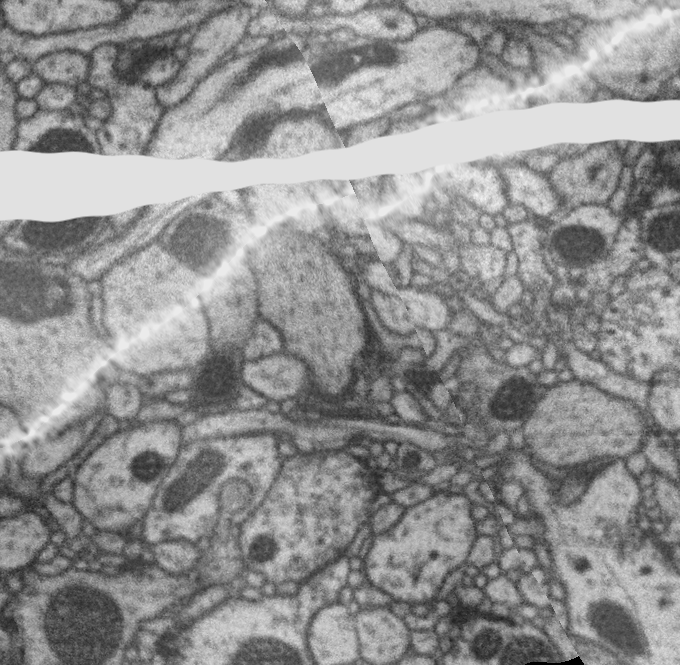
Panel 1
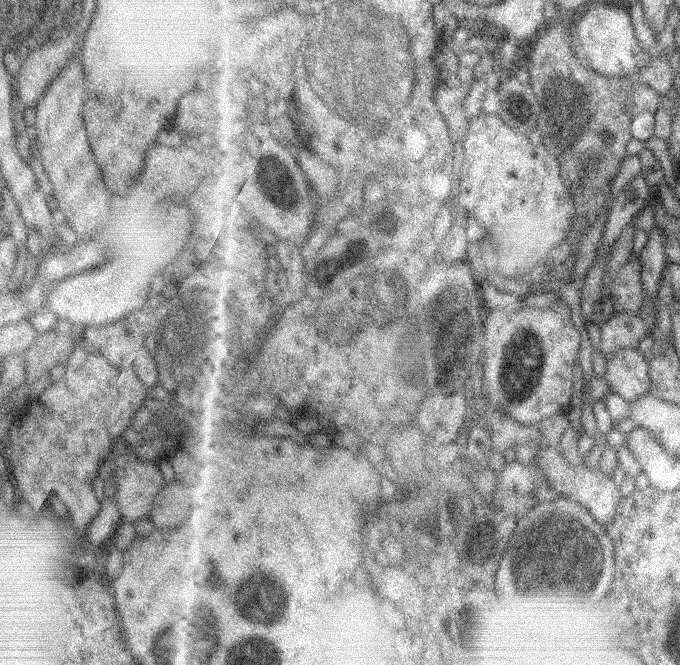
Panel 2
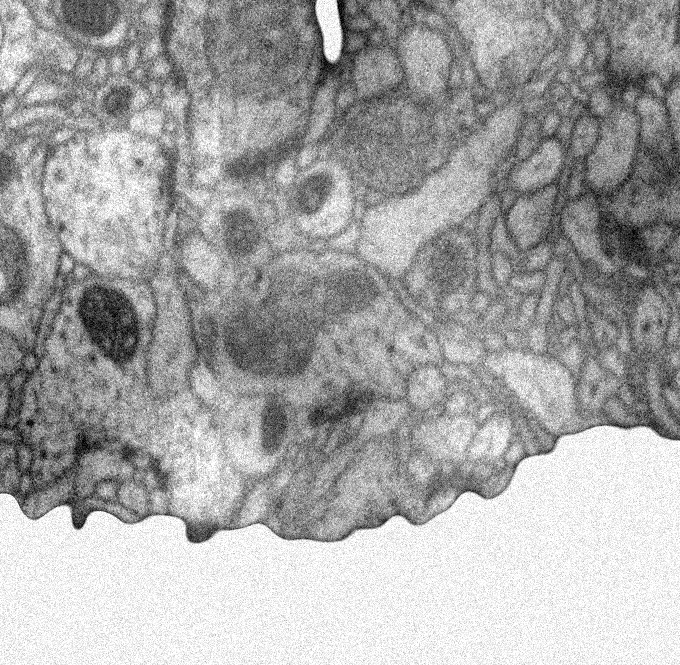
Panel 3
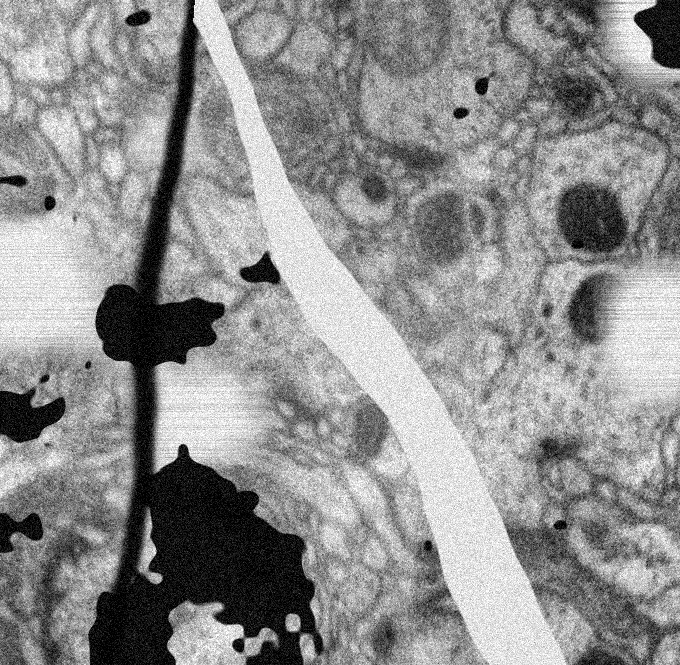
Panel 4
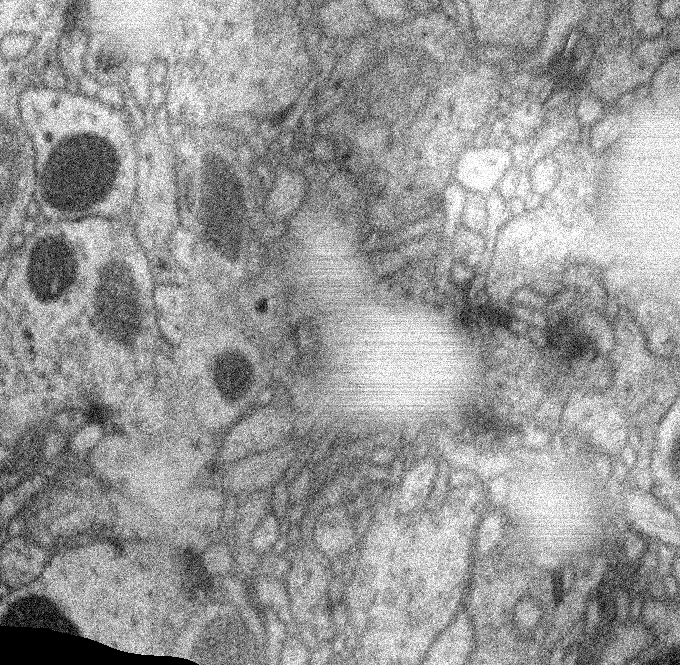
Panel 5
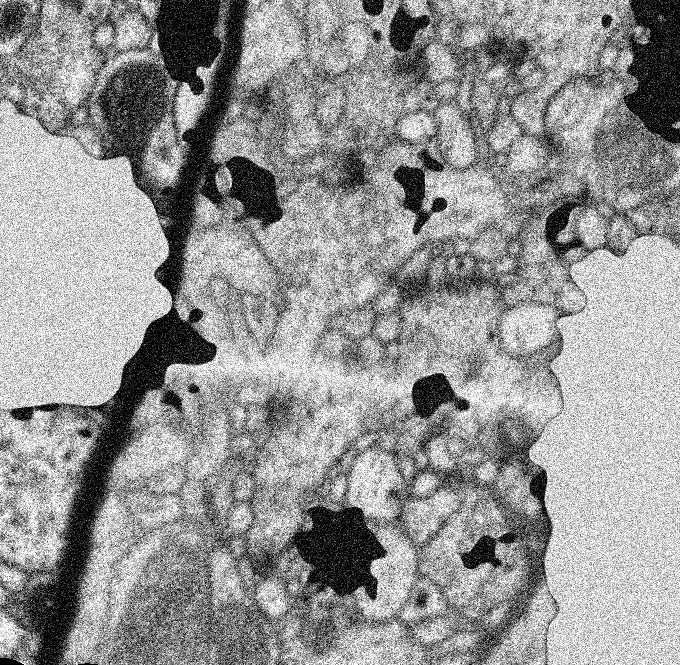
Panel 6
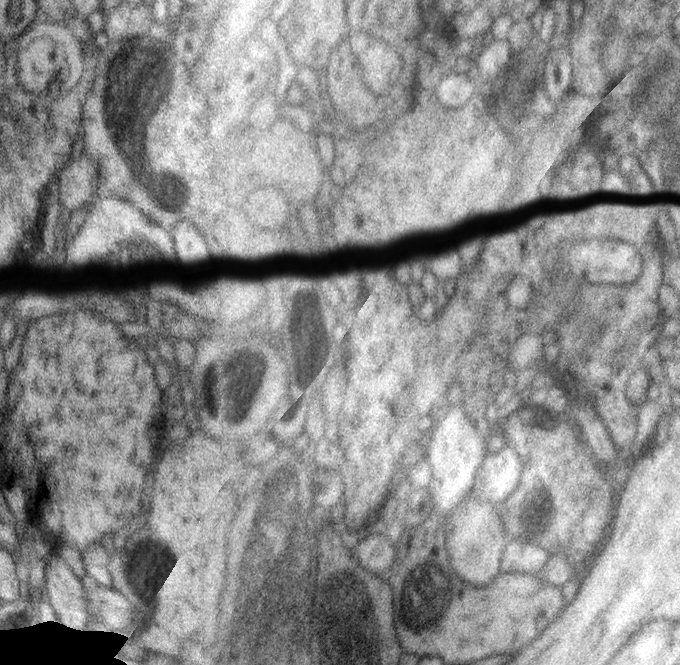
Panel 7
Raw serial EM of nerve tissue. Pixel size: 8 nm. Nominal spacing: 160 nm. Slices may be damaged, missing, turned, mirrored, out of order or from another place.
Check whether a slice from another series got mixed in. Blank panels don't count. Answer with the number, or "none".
1

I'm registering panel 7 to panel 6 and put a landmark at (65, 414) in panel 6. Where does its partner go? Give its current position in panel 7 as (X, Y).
(114, 354)

